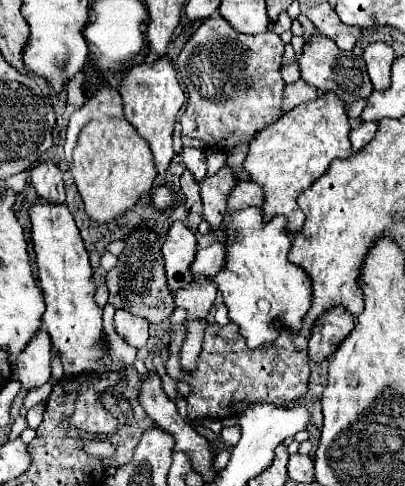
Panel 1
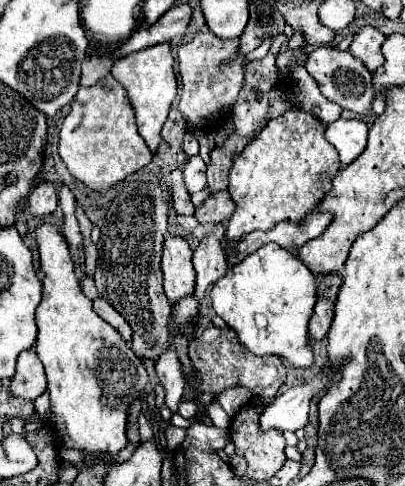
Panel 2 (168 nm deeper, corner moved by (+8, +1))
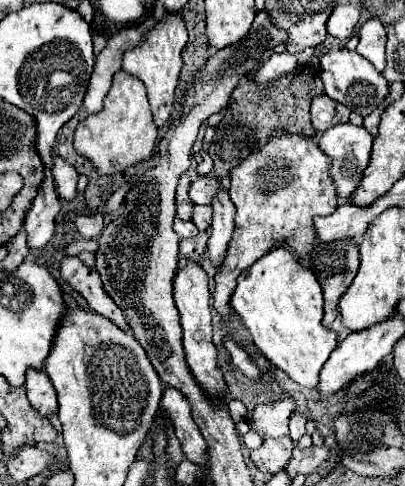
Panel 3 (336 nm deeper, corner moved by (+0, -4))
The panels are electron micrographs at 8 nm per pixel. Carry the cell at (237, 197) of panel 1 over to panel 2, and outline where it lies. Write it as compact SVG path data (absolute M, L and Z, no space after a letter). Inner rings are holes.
M220 190L214 196L208 196L206 202L202 204L202 208L196 210L196 218L200 224L208 224L208 222L228 222L232 212L236 210L236 202L232 200L228 190Z

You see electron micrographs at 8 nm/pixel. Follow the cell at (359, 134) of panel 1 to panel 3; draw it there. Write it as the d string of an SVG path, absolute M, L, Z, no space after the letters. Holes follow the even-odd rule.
M350 123L346 125L336 125L326 129L320 137L318 137L318 147L332 159L330 163L330 177L334 181L336 187L336 197L340 201L348 201L356 187L360 185L362 177L364 177L364 169L370 163L370 151L372 151L372 135L364 129L364 127L354 127Z

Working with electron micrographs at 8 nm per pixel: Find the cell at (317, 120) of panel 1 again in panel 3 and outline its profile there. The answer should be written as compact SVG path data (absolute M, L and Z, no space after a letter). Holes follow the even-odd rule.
M282 135L270 139L260 151L248 155L238 167L230 171L230 199L236 205L236 219L234 219L234 235L228 243L224 263L220 263L216 275L214 275L214 309L222 317L222 325L228 323L230 317L230 297L236 289L236 279L238 275L250 267L254 261L258 261L262 255L272 251L276 243L286 243L286 247L296 255L296 257L306 257L316 241L316 229L314 229L314 217L318 215L330 215L336 207L336 191L332 187L332 179L328 179L328 155L324 155L316 147L316 139L302 139L302 135Z

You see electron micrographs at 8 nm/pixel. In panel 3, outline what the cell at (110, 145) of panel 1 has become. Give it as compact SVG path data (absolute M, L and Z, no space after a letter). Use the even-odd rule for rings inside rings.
M116 71L114 79L112 79L112 87L104 99L104 107L100 113L90 115L88 119L84 119L78 127L76 127L76 137L74 137L74 147L80 155L88 157L98 173L104 175L114 175L120 171L126 171L128 167L144 161L146 157L152 155L152 151L156 149L156 125L152 121L152 111L150 111L150 103L146 97L146 87L144 83L136 77L136 75L128 75L126 71Z

